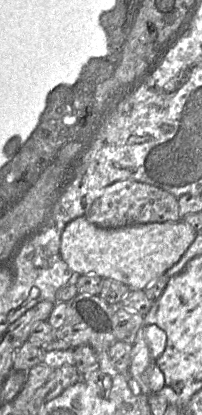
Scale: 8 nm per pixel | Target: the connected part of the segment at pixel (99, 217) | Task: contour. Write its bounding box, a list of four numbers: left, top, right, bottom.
[85,180,182,228]

